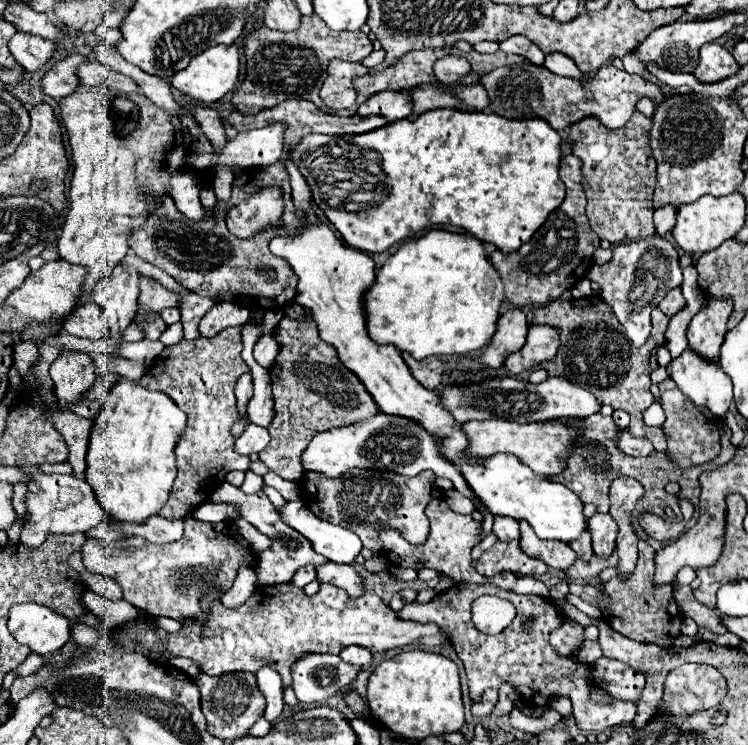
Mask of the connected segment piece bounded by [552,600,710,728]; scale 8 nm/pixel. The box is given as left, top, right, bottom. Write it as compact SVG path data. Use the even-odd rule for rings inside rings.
M552 600L554 606L558 608L558 612L562 612L564 616L568 618L574 618L578 624L582 626L590 626L590 624L596 624L600 628L600 646L602 646L602 652L606 658L614 658L614 660L622 660L626 662L628 666L632 666L636 672L642 672L646 676L646 688L642 690L642 696L640 700L636 702L636 718L634 718L634 726L636 728L642 728L654 714L656 710L656 704L660 702L662 698L662 688L664 688L664 680L666 680L666 674L672 670L672 668L678 668L682 664L688 664L688 662L708 662L710 664L710 644L696 644L696 660L694 660L694 646L690 648L670 648L672 653L666 649L659 647L656 644L638 643L634 640L626 640L626 636L618 636L618 632L614 632L604 620L592 620L588 618L584 612L580 612L576 606L568 604L566 600Z

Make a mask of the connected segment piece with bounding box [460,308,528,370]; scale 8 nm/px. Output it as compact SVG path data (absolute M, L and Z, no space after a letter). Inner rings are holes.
M510 308L508 312L504 312L500 316L498 322L498 332L494 334L488 350L478 358L478 360L470 360L464 358L460 362L460 366L464 370L476 370L480 366L480 360L486 366L498 368L504 364L504 358L512 352L518 352L522 348L522 344L526 342L526 334L528 334L528 320L526 314L522 312L522 308Z

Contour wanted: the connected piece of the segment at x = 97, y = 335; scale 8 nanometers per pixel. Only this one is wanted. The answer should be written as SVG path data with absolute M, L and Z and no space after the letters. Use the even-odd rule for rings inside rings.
M94 302L76 306L74 312L64 320L64 328L72 336L90 340L100 340L108 334L106 318L102 316L102 310Z

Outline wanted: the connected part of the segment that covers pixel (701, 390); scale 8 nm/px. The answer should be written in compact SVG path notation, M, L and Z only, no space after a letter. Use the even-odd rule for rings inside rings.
M686 348L678 358L670 362L670 378L696 406L706 406L718 418L724 418L726 410L732 404L732 384L730 384L730 378L726 378L726 374L722 372L720 364L702 360L702 356L698 356L690 348Z

